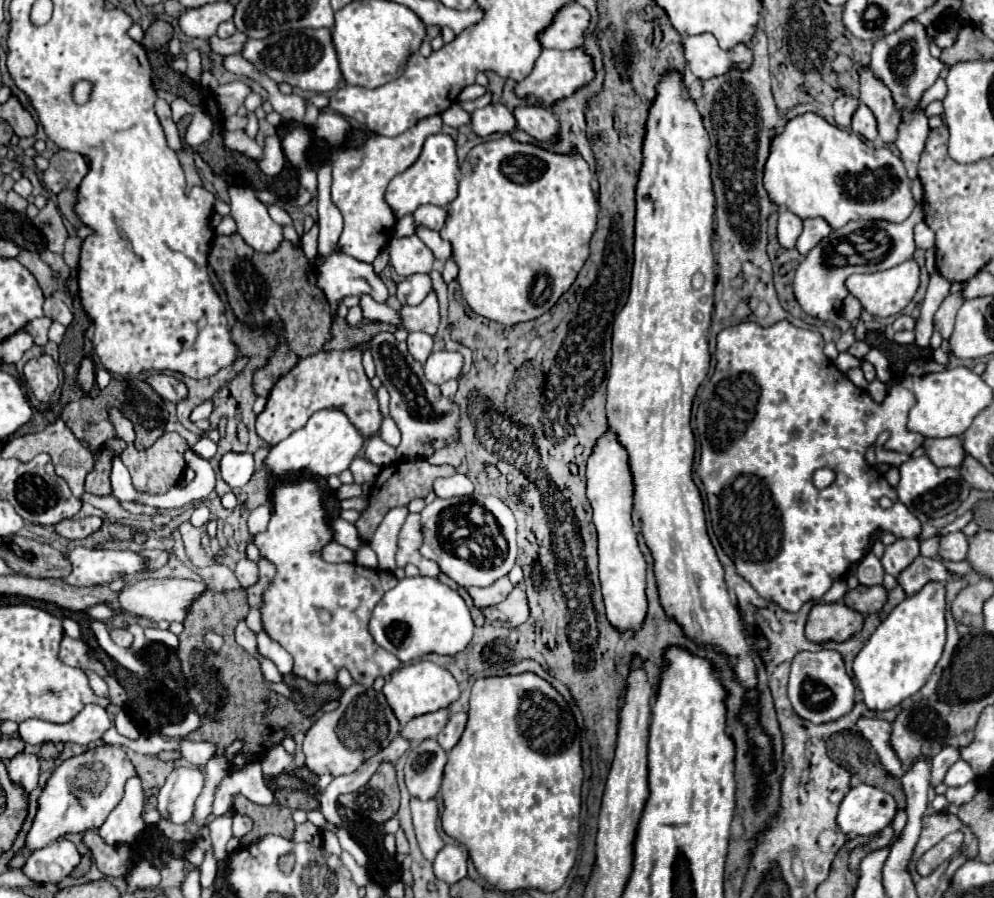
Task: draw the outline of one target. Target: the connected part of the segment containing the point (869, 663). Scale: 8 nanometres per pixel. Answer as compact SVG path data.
M942 581L926 583L918 593L898 603L878 625L854 659L854 679L872 711L900 705L932 675L946 643L946 587Z

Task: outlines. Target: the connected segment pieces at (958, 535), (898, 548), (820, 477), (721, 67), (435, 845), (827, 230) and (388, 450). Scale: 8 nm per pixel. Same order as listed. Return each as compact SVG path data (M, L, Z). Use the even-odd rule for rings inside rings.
M962 531L948 533L940 539L940 555L948 561L964 561L968 553L968 537Z
M898 539L896 543L886 547L882 555L882 567L886 573L898 577L898 573L906 569L918 555L920 555L918 539Z
M828 468L817 470L813 475L813 483L818 489L829 486L835 479L835 473Z
M710 33L702 35L682 35L680 45L684 49L686 67L698 77L698 79L710 79L726 73L730 67L750 67L752 53L746 45L736 45L728 51L720 49L716 37Z
M410 799L412 807L412 821L414 821L414 831L416 839L420 845L422 855L432 861L436 853L444 847L444 841L438 835L438 805L434 799L430 801L420 801L420 799Z
M816 217L816 219L806 219L804 223L802 223L802 233L800 233L800 237L798 237L798 241L796 241L796 249L802 253L802 255L806 255L816 243L820 243L824 237L828 237L832 233L832 227L824 221L824 219L820 219L820 217Z
M374 435L374 437L370 437L368 443L366 443L364 457L366 457L370 463L378 465L378 467L388 467L388 465L392 465L392 463L396 461L396 449L394 449L392 445L384 443L378 435Z

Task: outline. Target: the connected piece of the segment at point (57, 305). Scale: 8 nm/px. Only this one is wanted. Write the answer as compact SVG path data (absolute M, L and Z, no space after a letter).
M48 297L44 301L44 315L62 325L70 325L70 321L73 320L72 311L66 307L66 303L62 303L60 299L54 299L54 297Z

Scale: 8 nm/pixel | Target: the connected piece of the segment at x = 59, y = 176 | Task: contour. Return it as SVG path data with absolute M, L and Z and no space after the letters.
M60 149L52 155L50 167L42 171L42 183L50 193L58 195L62 189L76 189L88 169L90 165L84 155Z

